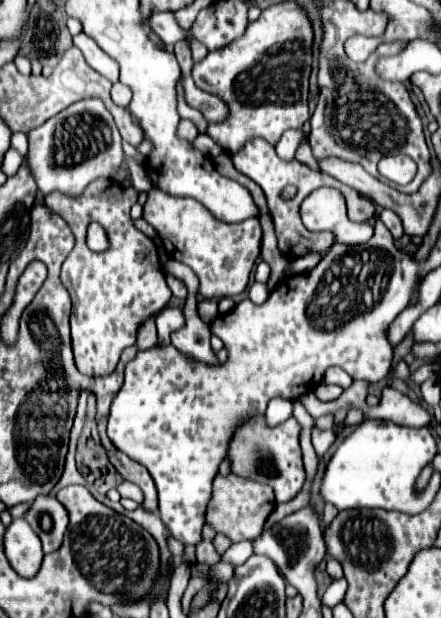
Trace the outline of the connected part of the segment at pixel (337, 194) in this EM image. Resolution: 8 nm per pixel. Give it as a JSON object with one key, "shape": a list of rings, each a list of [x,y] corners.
{"shape":[[[319,187],[309,193],[301,205],[303,225],[311,231],[333,231],[335,239],[341,243],[367,243],[373,233],[367,233],[367,223],[363,227],[347,219],[347,205],[341,191],[331,187]]]}

